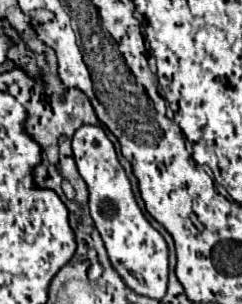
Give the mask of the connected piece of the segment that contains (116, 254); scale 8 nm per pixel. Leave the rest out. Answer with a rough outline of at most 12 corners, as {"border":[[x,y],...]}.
{"border":[[100,126],[74,134],[90,214],[128,288],[168,286],[144,218]]}

